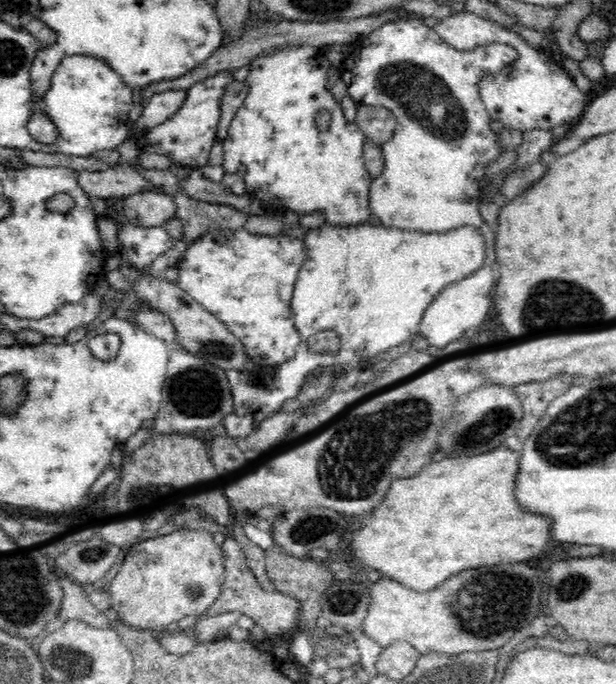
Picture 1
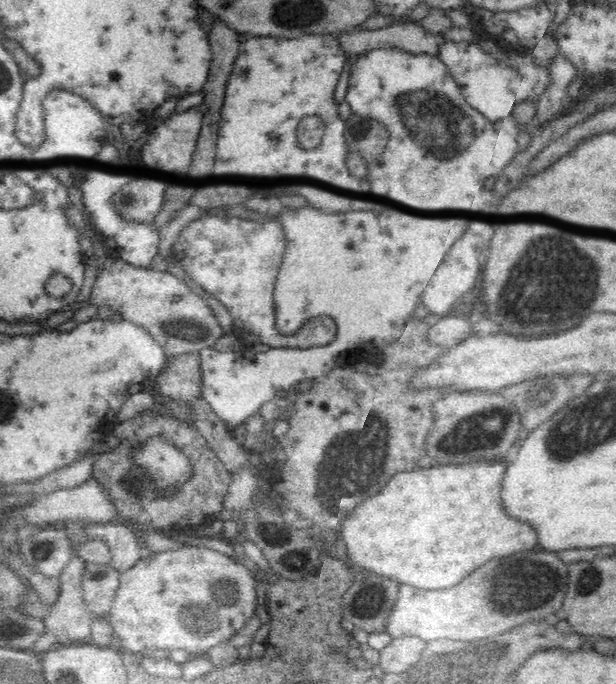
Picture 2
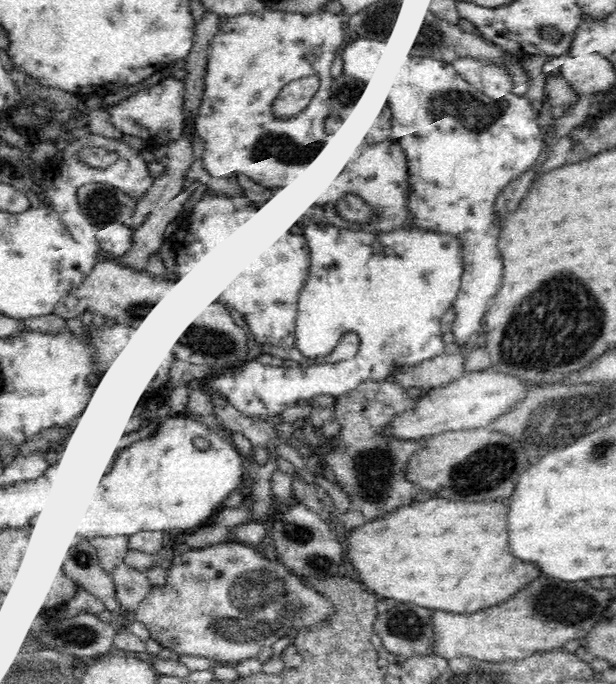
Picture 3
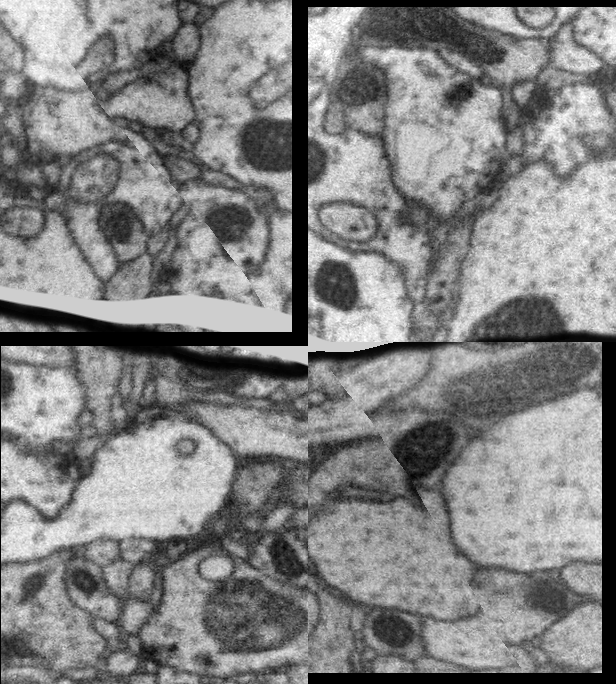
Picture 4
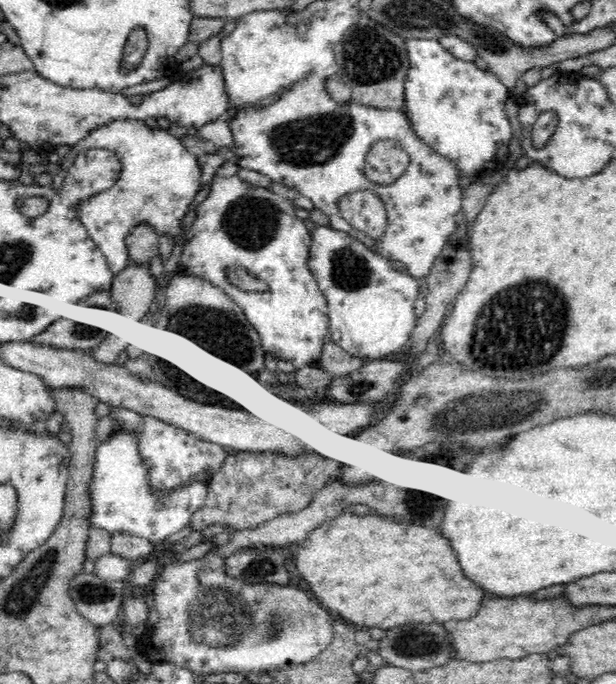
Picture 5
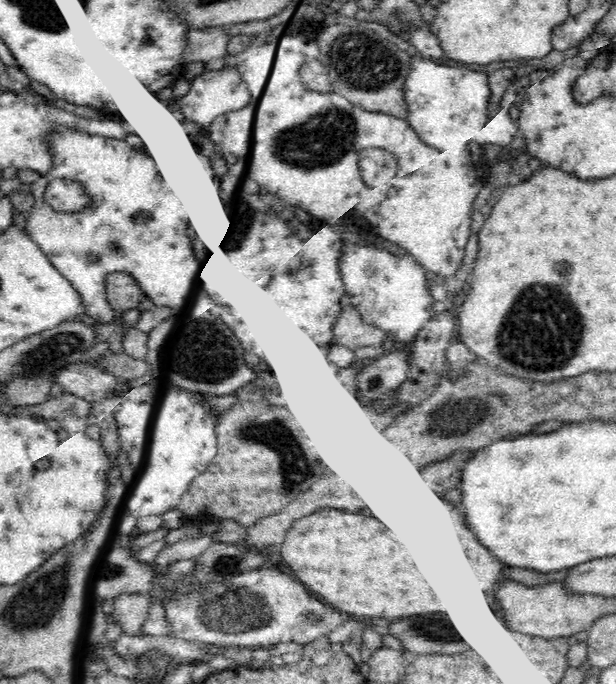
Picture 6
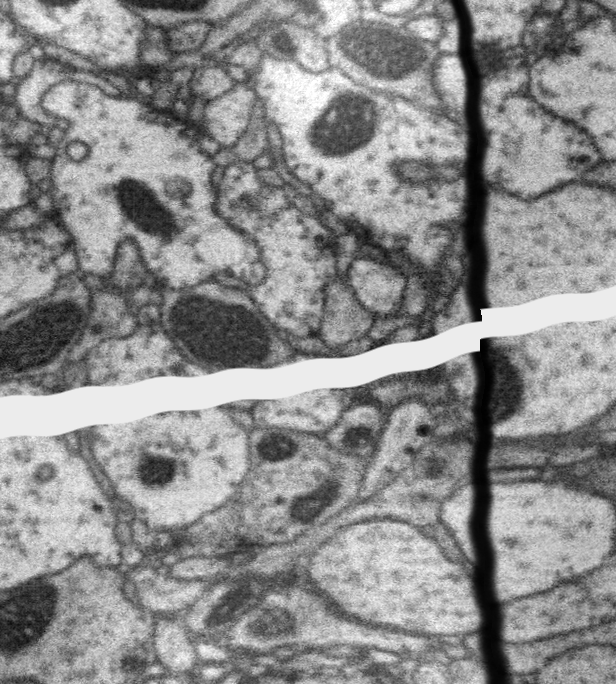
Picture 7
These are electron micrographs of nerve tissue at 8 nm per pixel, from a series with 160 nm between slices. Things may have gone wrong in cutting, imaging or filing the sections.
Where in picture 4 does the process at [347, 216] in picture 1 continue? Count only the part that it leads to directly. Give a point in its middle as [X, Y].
[284, 150]

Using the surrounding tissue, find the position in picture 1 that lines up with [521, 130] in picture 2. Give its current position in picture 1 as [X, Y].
[524, 139]

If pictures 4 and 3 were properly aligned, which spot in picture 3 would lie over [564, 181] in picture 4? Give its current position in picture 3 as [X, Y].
[593, 181]

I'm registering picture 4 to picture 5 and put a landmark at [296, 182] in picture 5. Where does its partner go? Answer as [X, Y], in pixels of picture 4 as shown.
[267, 182]

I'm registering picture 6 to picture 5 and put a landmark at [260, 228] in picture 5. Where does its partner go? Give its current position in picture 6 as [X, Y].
[238, 237]

